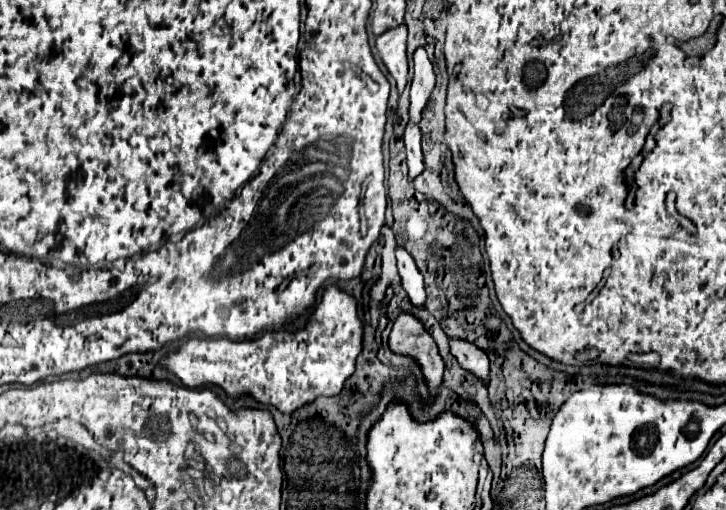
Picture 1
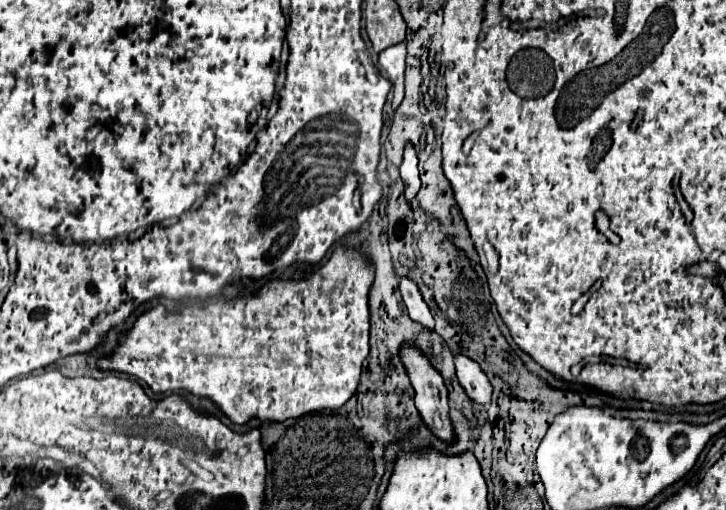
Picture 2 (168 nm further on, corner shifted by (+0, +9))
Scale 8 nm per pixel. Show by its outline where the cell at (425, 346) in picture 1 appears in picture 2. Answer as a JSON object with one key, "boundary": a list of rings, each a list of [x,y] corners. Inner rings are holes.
{"boundary":[[[403,345],[401,359],[407,367],[411,385],[415,389],[415,407],[427,429],[441,441],[453,443],[453,425],[449,419],[447,389],[441,375],[431,367],[427,357],[415,347]]]}

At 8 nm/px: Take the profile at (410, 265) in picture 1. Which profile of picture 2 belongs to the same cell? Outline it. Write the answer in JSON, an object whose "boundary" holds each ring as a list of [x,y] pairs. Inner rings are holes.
{"boundary":[[[403,277],[403,279],[401,279],[401,283],[399,283],[399,289],[401,289],[403,303],[405,303],[405,307],[407,307],[409,317],[411,317],[415,323],[423,325],[425,329],[433,331],[433,329],[435,329],[433,315],[431,315],[431,311],[429,311],[427,303],[423,301],[423,297],[421,297],[421,293],[419,293],[417,285],[415,285],[411,279]]]}

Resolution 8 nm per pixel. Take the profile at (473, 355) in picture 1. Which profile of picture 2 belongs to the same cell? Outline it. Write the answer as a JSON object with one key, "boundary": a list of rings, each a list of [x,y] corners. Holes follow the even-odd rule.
{"boundary":[[[455,355],[455,365],[457,365],[457,379],[465,389],[467,397],[477,405],[487,407],[491,403],[491,383],[487,381],[481,367],[463,355]]]}

